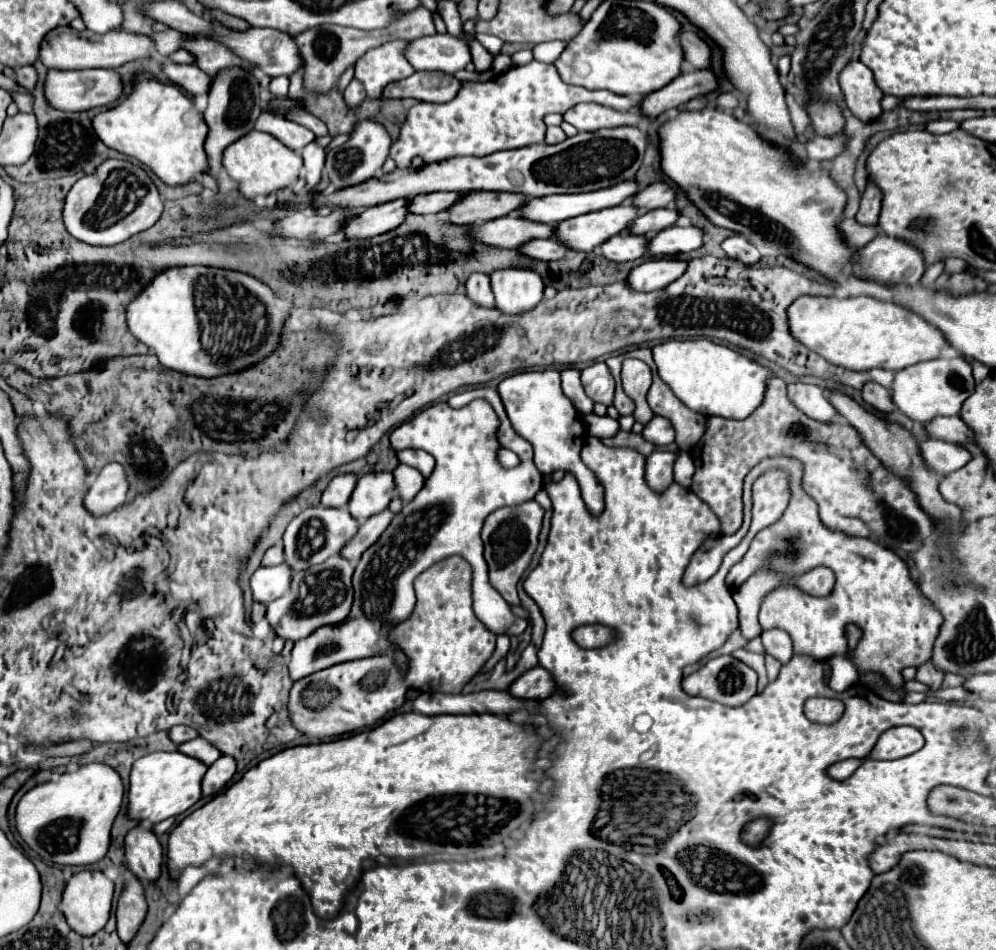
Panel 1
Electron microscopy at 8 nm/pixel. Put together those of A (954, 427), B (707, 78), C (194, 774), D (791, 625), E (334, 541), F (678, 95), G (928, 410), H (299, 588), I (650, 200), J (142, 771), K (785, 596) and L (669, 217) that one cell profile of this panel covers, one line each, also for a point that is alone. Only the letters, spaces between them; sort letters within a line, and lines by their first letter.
A
B F
C J
D K
E
G
H
I
L

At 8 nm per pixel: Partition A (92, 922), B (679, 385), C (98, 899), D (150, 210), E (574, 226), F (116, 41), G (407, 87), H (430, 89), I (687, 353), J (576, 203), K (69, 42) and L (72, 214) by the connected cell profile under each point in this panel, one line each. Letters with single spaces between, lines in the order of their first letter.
A C
B I
D L
E
F K
G H
J

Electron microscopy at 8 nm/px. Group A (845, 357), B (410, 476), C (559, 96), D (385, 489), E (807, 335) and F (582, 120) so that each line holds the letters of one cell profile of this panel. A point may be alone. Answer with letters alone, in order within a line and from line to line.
A E
B
C
D
F

